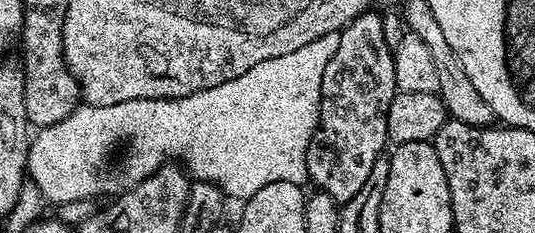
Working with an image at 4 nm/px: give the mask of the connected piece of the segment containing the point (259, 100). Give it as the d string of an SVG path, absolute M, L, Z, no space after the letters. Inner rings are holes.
M338 33L323 34L323 38L315 38L315 42L307 42L307 46L299 46L299 50L291 50L291 54L279 54L279 58L267 58L267 62L259 62L259 66L251 66L251 70L247 70L245 74L239 74L237 78L231 78L219 86L204 88L183 98L175 98L174 100L132 100L131 102L115 102L111 106L94 106L93 104L82 103L71 115L63 118L63 122L55 122L46 128L36 129L35 135L29 142L28 179L41 191L43 198L53 206L75 200L85 200L90 198L89 196L95 195L96 192L114 191L113 193L116 193L118 190L133 188L135 185L141 184L143 178L147 178L155 170L159 170L162 164L166 162L180 162L194 181L206 180L211 182L215 186L219 186L226 197L233 199L234 196L238 202L248 200L259 190L263 190L263 186L267 186L271 182L295 182L296 184L304 185L309 179L307 174L307 146L311 142L313 131L317 128L317 119L321 109L323 70L327 70L327 62L331 62L331 54L335 54L338 46ZM121 139L126 140L125 161L118 168L111 169L110 172L97 172L97 168L104 166L105 159L109 156L109 151Z

